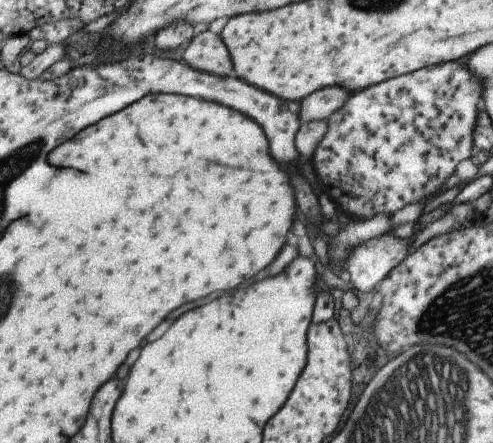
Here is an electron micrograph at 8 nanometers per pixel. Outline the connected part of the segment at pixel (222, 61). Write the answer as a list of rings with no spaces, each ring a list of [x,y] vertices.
[[[213,32],[197,34],[185,48],[183,60],[195,70],[215,76],[227,76],[233,70],[226,46]]]

